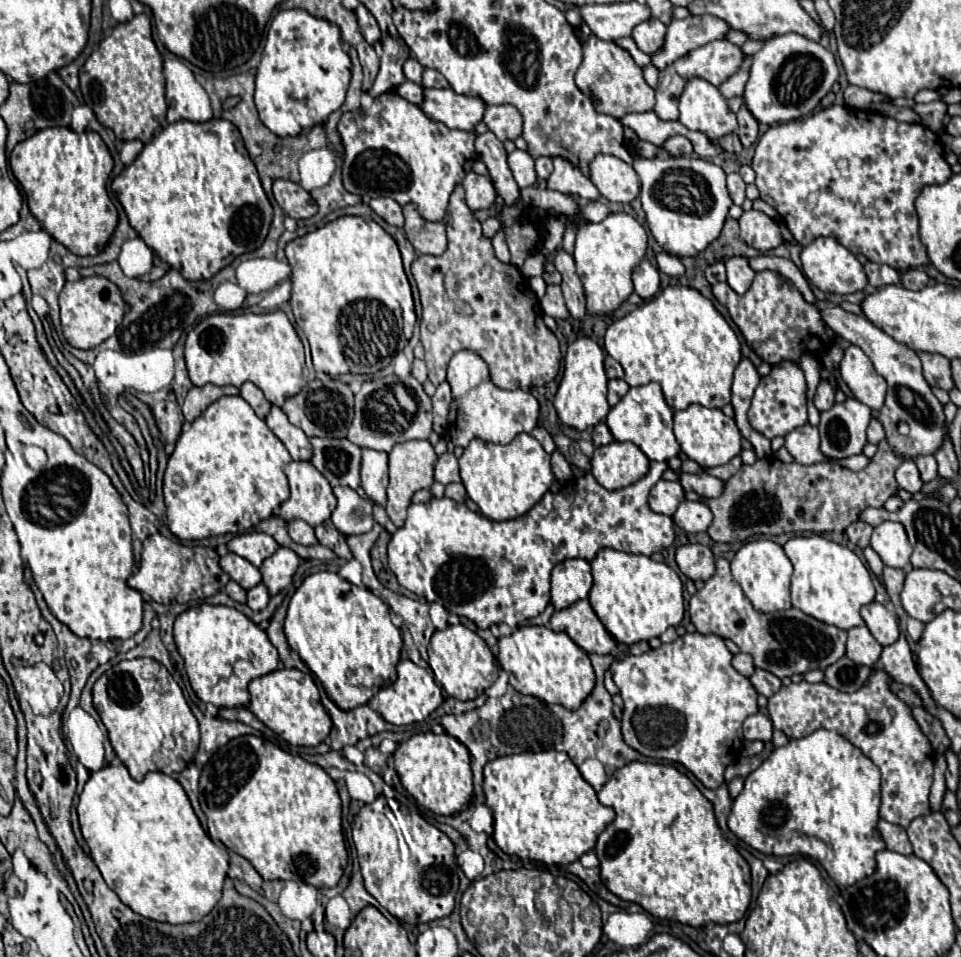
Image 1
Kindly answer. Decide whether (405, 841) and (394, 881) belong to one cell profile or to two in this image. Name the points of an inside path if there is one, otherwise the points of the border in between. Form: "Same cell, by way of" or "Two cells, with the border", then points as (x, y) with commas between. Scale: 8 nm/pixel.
Same cell, by way of (406, 859)

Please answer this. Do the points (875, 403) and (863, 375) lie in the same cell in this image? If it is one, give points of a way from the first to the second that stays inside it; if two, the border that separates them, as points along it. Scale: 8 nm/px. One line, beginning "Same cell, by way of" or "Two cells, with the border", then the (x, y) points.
Same cell, by way of (875, 400)

